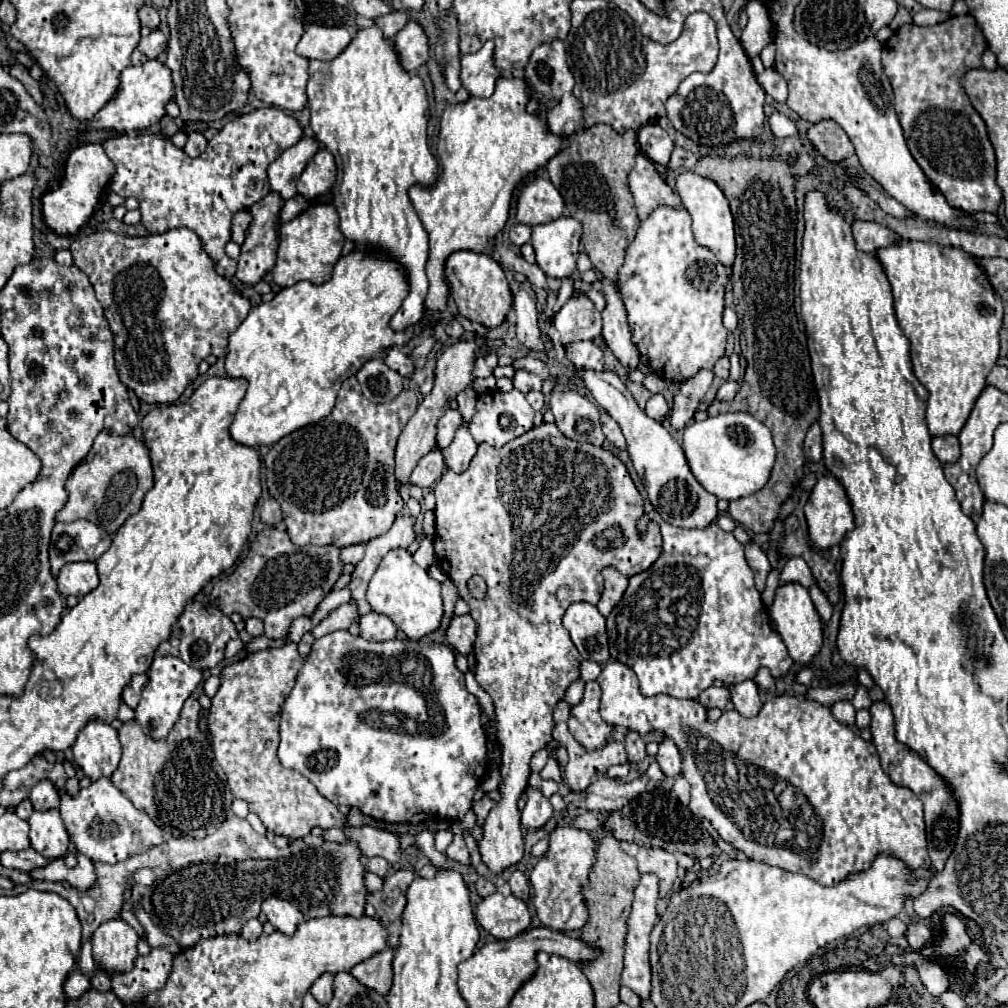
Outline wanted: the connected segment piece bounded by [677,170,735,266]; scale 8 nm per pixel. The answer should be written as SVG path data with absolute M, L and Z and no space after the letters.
M691 170L679 174L677 178L677 194L683 200L685 210L691 214L693 218L693 234L697 244L709 248L711 252L715 252L717 260L723 266L733 266L735 260L735 230L733 230L733 216L729 210L729 202L725 198L725 194L721 192L721 188L709 180L703 178Z

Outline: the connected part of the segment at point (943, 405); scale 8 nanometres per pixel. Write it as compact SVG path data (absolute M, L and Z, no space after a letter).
M903 240L889 248L877 250L885 274L893 286L893 308L903 334L911 340L911 362L915 376L929 390L927 426L931 436L957 436L965 426L971 408L985 388L985 378L999 358L999 330L1003 320L1003 304L995 294L985 272L971 254L953 246L931 242Z

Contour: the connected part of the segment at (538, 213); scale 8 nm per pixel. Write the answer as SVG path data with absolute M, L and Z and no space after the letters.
M545 178L529 182L517 202L517 222L537 226L559 218L565 212L565 202L559 190Z

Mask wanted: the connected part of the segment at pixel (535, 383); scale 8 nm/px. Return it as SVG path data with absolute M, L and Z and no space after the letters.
M517 370L515 378L513 378L513 386L517 390L521 390L523 394L527 394L531 390L541 390L541 384L543 384L543 380L537 378L537 374L531 374L525 370Z

